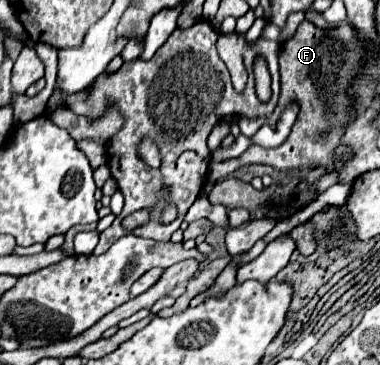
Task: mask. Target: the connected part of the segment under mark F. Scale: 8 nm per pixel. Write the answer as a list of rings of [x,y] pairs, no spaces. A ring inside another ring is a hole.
[[[304,20],[298,26],[296,34],[288,42],[284,42],[280,50],[280,80],[284,90],[280,92],[280,100],[274,114],[268,118],[254,118],[254,120],[240,116],[240,122],[238,122],[240,132],[252,138],[262,124],[276,124],[284,108],[296,102],[300,106],[300,112],[288,140],[278,148],[262,148],[258,144],[250,144],[248,150],[236,158],[222,160],[222,162],[212,160],[212,164],[208,166],[208,182],[214,184],[230,176],[234,170],[248,164],[268,164],[284,172],[306,172],[314,166],[334,170],[340,164],[346,164],[348,160],[352,160],[350,148],[346,148],[346,152],[340,158],[336,158],[334,152],[340,146],[344,128],[350,124],[350,120],[358,116],[354,112],[354,96],[350,88],[360,68],[364,68],[364,58],[360,56],[360,44],[356,44],[356,32],[352,32],[352,26],[348,22],[336,28],[322,30],[312,22]]]

